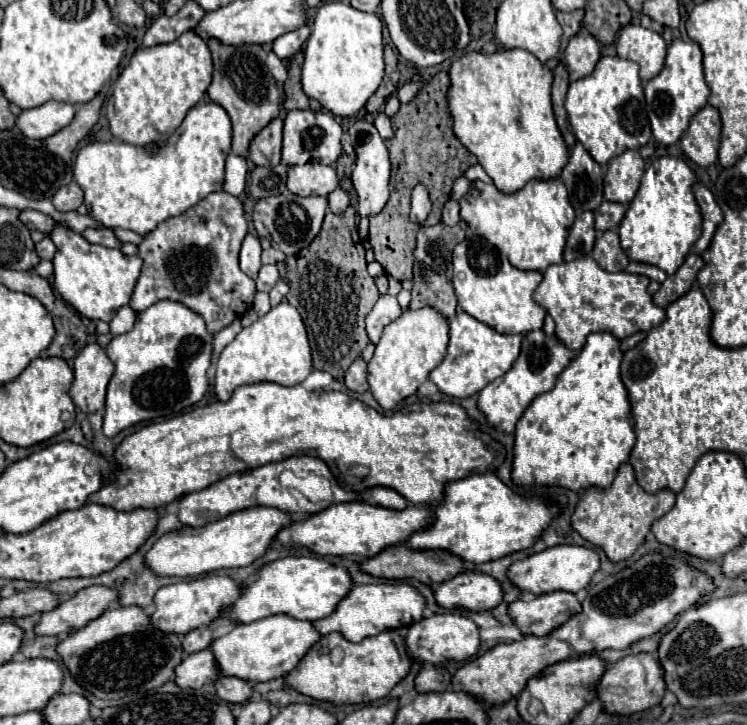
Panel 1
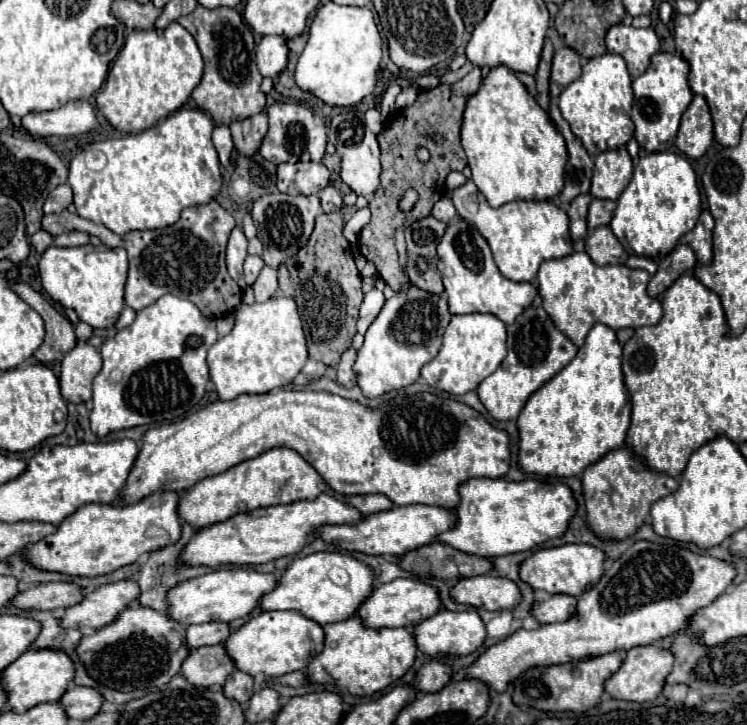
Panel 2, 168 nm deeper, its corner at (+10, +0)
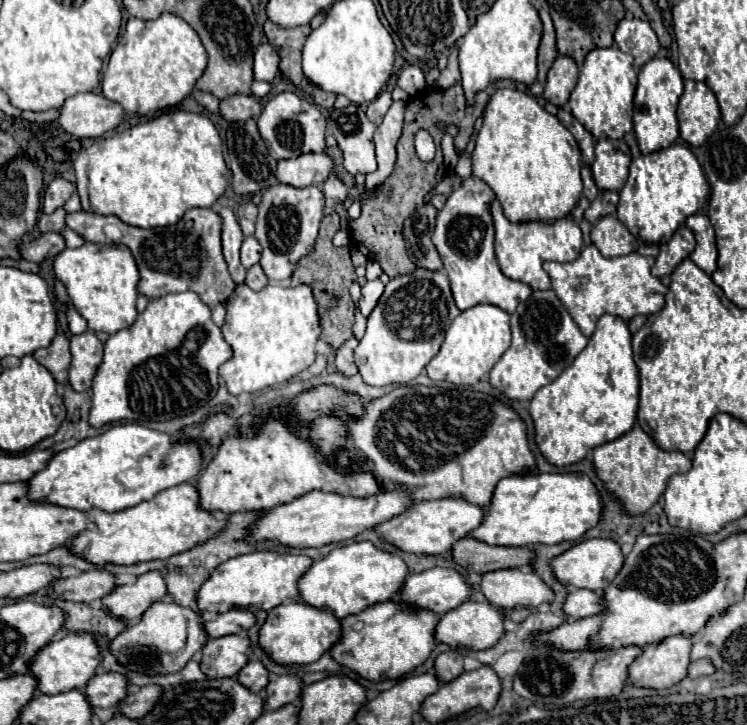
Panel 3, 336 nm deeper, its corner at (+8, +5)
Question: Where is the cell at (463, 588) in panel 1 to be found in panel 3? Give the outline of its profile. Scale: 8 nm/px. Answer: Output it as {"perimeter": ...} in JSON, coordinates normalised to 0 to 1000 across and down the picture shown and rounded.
{"perimeter":[[[661,786],[648,792],[643,814],[656,833],[672,841],[685,839],[720,839],[728,830],[739,830],[742,814],[718,794],[715,786]]]}

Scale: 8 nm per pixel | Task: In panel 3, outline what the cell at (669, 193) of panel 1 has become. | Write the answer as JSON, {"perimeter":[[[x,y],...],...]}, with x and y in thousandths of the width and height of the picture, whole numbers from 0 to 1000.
{"perimeter":[[[916,199],[854,215],[843,226],[843,240],[830,262],[827,303],[862,334],[889,334],[950,273],[950,254],[926,207]]]}

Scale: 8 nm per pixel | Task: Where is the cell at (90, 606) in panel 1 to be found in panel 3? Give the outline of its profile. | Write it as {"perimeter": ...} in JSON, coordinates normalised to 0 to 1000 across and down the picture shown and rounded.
{"perimeter":[[[195,789],[190,794],[185,794],[182,806],[177,808],[158,808],[150,819],[145,819],[139,825],[139,839],[177,861],[182,858],[206,830],[214,830],[220,822],[225,822],[220,797],[214,794],[214,789]]]}

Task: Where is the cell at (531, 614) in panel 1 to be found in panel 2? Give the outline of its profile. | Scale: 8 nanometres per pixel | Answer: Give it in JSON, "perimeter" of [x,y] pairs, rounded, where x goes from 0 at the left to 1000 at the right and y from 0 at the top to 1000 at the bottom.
{"perimeter":[[[739,821],[739,823],[728,828],[718,829],[710,846],[723,859],[758,857],[771,846],[771,823],[766,823],[766,821]]]}

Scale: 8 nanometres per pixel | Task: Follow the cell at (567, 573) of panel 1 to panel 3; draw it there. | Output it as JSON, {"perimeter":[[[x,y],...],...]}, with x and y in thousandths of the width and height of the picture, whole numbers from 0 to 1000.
{"perimeter":[[[803,742],[782,745],[766,753],[760,761],[747,767],[744,772],[739,772],[739,786],[752,806],[763,806],[771,811],[787,811],[795,817],[806,817],[825,797],[825,789],[830,789],[833,781],[835,781],[835,764],[830,753],[822,745],[803,745]]]}

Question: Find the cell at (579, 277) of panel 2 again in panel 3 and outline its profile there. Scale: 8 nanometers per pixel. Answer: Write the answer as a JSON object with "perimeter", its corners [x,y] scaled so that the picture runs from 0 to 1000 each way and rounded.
{"perimeter":[[[790,337],[779,345],[774,359],[758,364],[731,361],[728,372],[739,386],[739,400],[758,422],[758,428],[766,433],[779,461],[793,463],[793,458],[798,455],[798,444],[806,433],[819,433],[843,441],[854,433],[867,436],[886,428],[894,397],[886,392],[881,381],[873,381],[870,375],[873,367],[876,367],[873,353],[857,353],[854,348],[846,348],[838,353],[809,356],[801,348],[801,342]]]}

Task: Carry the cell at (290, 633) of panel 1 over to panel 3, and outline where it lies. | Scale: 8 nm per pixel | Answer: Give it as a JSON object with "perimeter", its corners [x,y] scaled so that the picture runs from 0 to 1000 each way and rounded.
{"perimeter":[[[386,830],[359,844],[353,863],[348,866],[348,888],[372,916],[415,916],[423,913],[458,880],[455,855],[442,839],[423,839],[410,830]]]}

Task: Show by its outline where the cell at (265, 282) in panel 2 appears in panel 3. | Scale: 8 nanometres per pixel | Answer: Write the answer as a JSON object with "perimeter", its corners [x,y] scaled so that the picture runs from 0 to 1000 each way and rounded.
{"perimeter":[[[340,364],[332,378],[329,378],[329,392],[337,397],[337,400],[351,400],[356,392],[359,392],[359,383],[353,381],[351,370],[345,364]]]}

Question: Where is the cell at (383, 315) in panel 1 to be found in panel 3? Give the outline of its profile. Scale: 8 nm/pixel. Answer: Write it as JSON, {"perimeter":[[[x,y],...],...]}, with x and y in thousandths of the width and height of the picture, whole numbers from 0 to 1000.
{"perimeter":[[[503,383],[503,386],[498,386],[498,389],[490,389],[490,392],[485,394],[482,428],[485,428],[487,436],[493,436],[493,433],[498,430],[498,425],[501,425],[503,417],[506,417],[506,411],[511,408],[511,403],[514,403],[514,392],[509,389],[509,383]]]}

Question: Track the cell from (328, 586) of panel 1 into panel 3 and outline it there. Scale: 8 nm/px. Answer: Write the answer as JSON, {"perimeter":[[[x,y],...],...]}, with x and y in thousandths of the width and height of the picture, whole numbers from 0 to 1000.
{"perimeter":[[[471,748],[466,753],[447,756],[436,770],[418,778],[418,783],[402,797],[402,822],[423,836],[442,839],[452,852],[485,844],[498,833],[509,833],[533,822],[546,797],[546,781],[538,767],[503,756],[498,748]]]}

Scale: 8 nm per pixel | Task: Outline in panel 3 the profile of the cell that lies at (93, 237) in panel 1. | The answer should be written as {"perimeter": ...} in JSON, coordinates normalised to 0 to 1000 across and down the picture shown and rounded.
{"perimeter":[[[67,320],[67,323],[54,323],[48,331],[29,334],[27,337],[27,353],[32,359],[54,364],[54,361],[59,361],[64,356],[72,356],[86,342],[88,342],[86,328],[80,323],[75,323],[75,320]]]}

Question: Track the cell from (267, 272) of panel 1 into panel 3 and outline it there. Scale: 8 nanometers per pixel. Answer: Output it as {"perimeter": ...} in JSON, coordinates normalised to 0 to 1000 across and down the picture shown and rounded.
{"perimeter":[[[340,326],[327,328],[324,342],[321,342],[321,359],[324,359],[327,370],[335,370],[335,367],[345,364],[345,359],[348,359],[348,337],[345,337],[345,331]]]}

